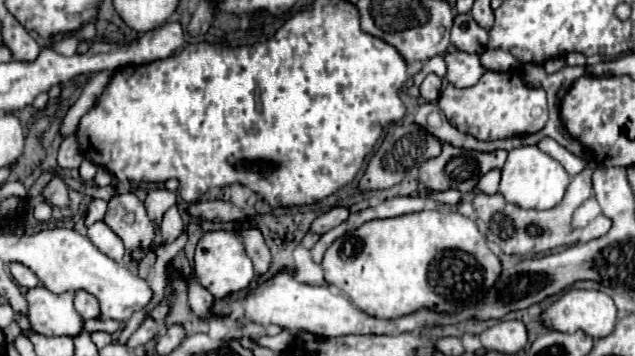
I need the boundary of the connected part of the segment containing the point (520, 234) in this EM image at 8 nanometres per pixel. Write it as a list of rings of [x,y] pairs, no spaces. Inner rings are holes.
[[[586,164],[586,168],[580,174],[572,176],[562,202],[550,210],[524,210],[516,204],[506,202],[502,194],[482,194],[482,192],[474,196],[474,210],[478,218],[488,226],[490,230],[488,236],[492,236],[492,240],[502,248],[504,254],[519,256],[521,260],[526,259],[524,254],[534,254],[531,258],[536,258],[562,244],[586,242],[602,237],[610,230],[612,221],[603,215],[584,228],[578,228],[578,230],[572,228],[574,210],[592,194],[592,174],[594,174],[594,166]]]

